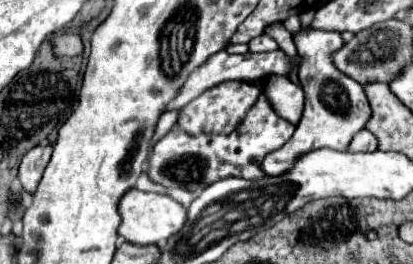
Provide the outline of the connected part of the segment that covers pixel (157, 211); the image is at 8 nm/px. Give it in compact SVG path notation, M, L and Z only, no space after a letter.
M136 188L122 196L120 214L122 214L122 224L118 228L118 234L132 244L164 244L186 224L186 208L180 202L176 202L166 194L140 192Z

